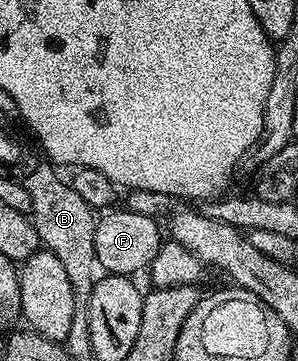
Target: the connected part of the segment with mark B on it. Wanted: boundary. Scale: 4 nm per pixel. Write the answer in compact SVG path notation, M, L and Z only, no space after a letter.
M44 162L24 176L21 182L31 197L32 209L29 216L33 220L36 232L39 233L41 244L62 262L67 279L71 282L74 294L74 316L71 317L71 323L77 323L77 315L90 315L94 285L108 275L95 254L94 233L97 217L92 207L83 201L83 197L80 197L72 184L66 180L63 182L55 171L57 169L50 162Z

